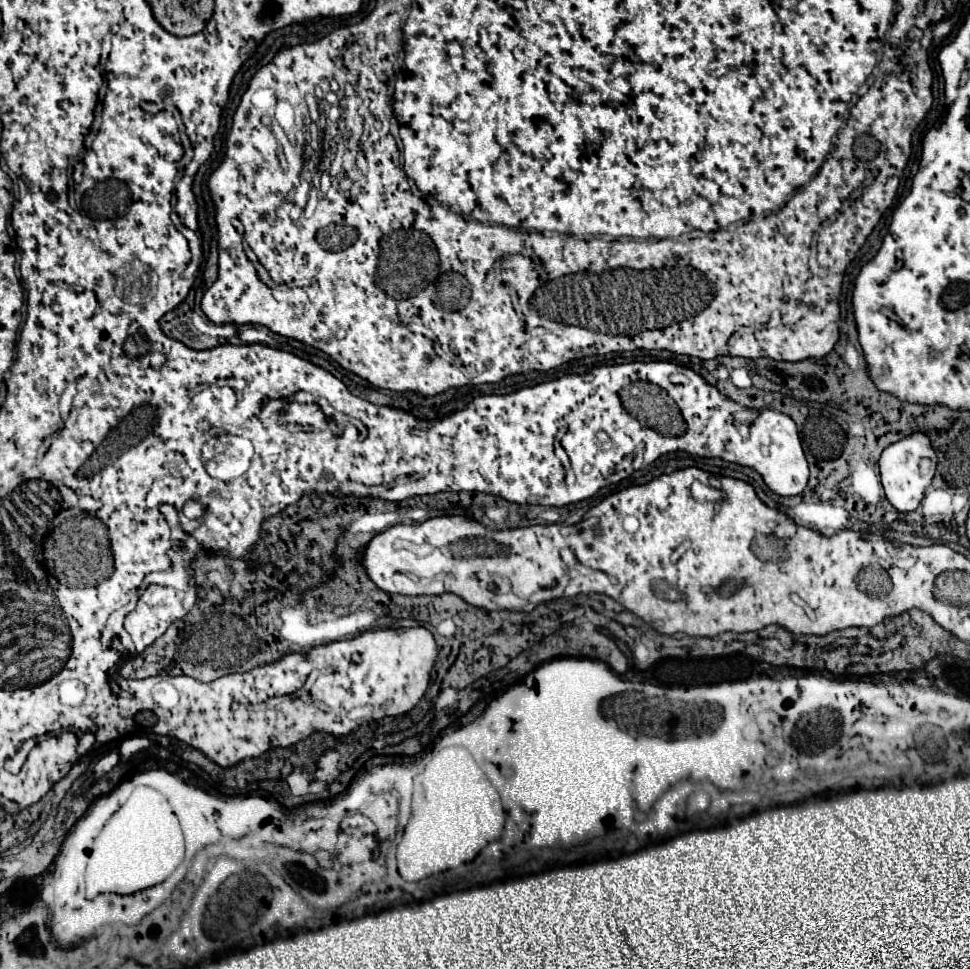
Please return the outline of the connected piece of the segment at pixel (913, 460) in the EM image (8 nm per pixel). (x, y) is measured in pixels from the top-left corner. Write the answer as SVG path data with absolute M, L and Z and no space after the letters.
M912 434L883 450L878 461L881 483L886 498L898 512L912 512L918 508L926 486L932 482L937 462L937 454L928 446L926 434Z

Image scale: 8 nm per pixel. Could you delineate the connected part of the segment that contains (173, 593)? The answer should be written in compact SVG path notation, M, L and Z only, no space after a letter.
M190 572L186 576L186 588L172 588L172 586L164 586L164 584L152 584L144 590L144 594L138 598L138 604L136 604L136 610L128 612L126 618L124 618L124 628L126 632L132 636L132 642L134 642L134 648L136 652L134 654L142 654L156 638L160 638L168 626L180 618L184 618L192 606L196 604L196 586L192 584L192 578L190 578Z

